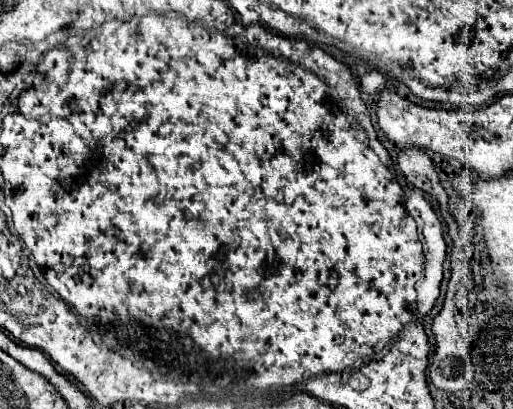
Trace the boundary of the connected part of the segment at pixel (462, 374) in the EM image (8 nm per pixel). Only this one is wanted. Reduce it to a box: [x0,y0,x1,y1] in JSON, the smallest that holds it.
[429,298,473,392]

